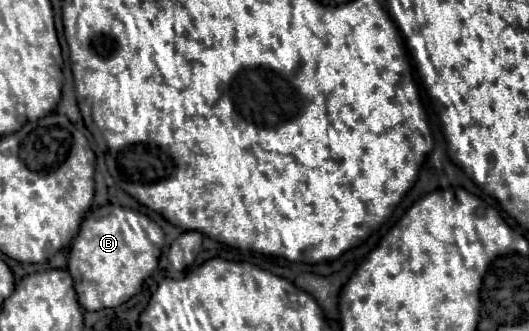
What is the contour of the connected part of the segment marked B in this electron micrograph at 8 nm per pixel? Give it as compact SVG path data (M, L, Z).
M114 204L92 210L82 222L76 240L72 242L68 262L68 270L74 278L74 288L82 308L100 310L128 302L158 266L163 243L162 229L140 212Z

